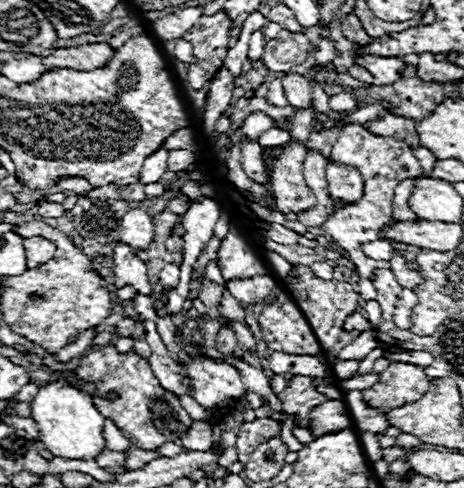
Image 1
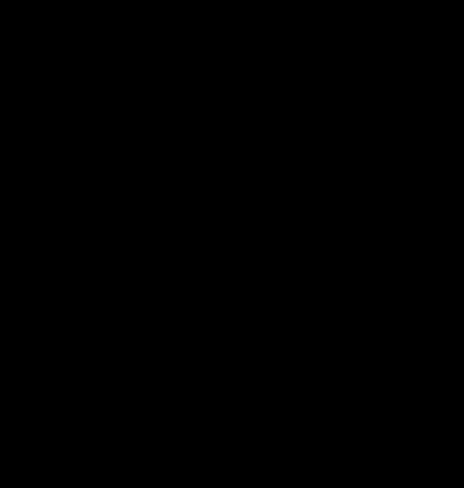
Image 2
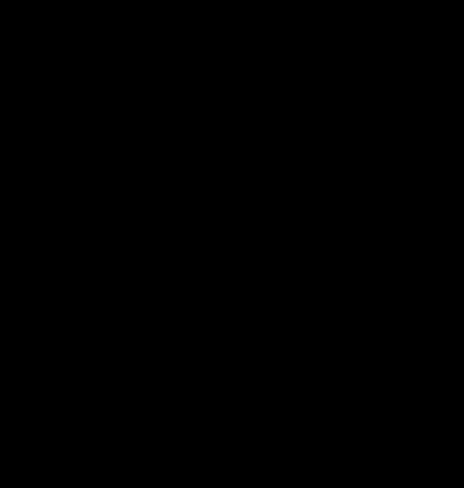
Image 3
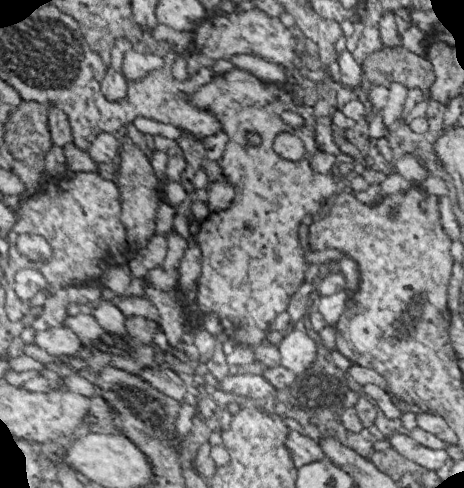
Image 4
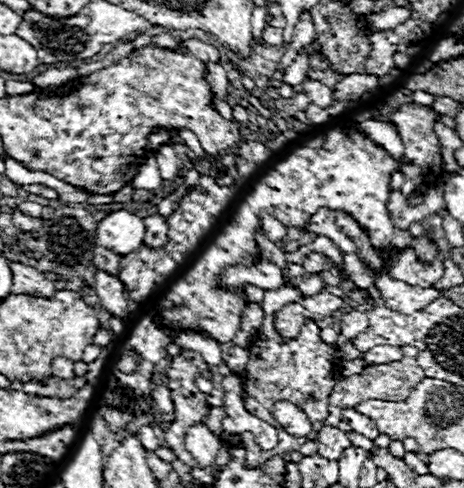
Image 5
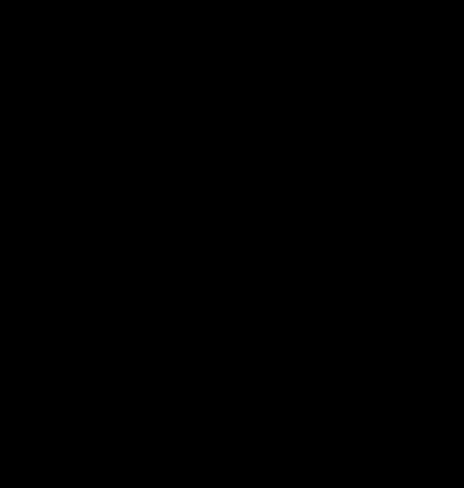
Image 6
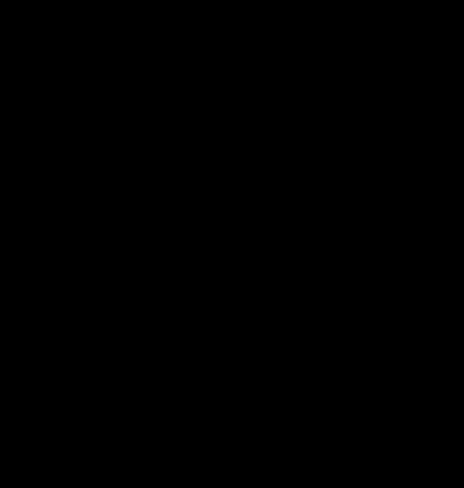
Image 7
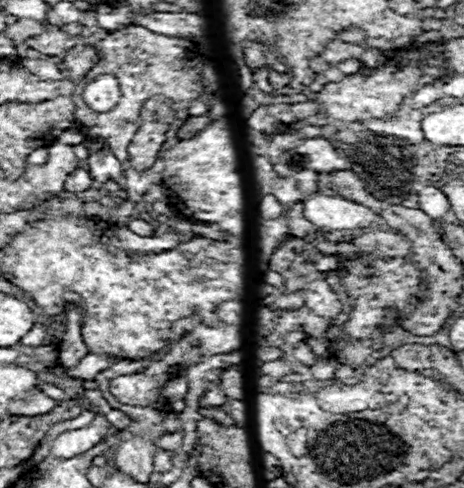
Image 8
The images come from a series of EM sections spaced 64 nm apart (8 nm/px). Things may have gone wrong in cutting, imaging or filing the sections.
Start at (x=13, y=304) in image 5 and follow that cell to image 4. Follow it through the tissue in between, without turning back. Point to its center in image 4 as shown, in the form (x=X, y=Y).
(x=259, y=476)

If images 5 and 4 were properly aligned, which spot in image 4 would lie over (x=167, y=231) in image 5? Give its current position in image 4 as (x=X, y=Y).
(x=284, y=315)

